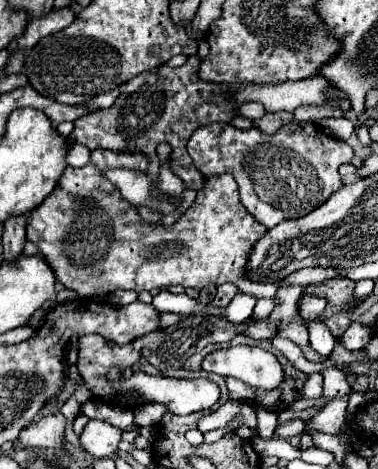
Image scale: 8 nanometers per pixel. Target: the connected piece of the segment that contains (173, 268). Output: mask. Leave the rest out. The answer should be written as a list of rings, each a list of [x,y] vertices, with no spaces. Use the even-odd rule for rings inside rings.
[[[94,150],[90,162],[84,168],[66,166],[60,174],[56,188],[52,194],[28,216],[28,240],[40,248],[46,262],[52,266],[56,280],[74,290],[78,296],[92,298],[96,294],[110,294],[118,288],[124,290],[154,290],[162,286],[192,286],[202,290],[208,284],[224,284],[232,282],[246,294],[256,294],[256,298],[271,298],[275,304],[276,290],[274,284],[256,284],[250,282],[244,274],[244,266],[248,260],[248,250],[256,238],[266,234],[266,228],[248,214],[238,198],[238,186],[232,174],[220,174],[216,178],[208,178],[201,190],[198,190],[194,204],[174,222],[174,224],[148,224],[138,216],[136,206],[128,204],[120,190],[104,176],[106,170],[112,168],[128,168],[136,172],[146,172],[148,158],[140,152],[114,152],[114,150]]]

